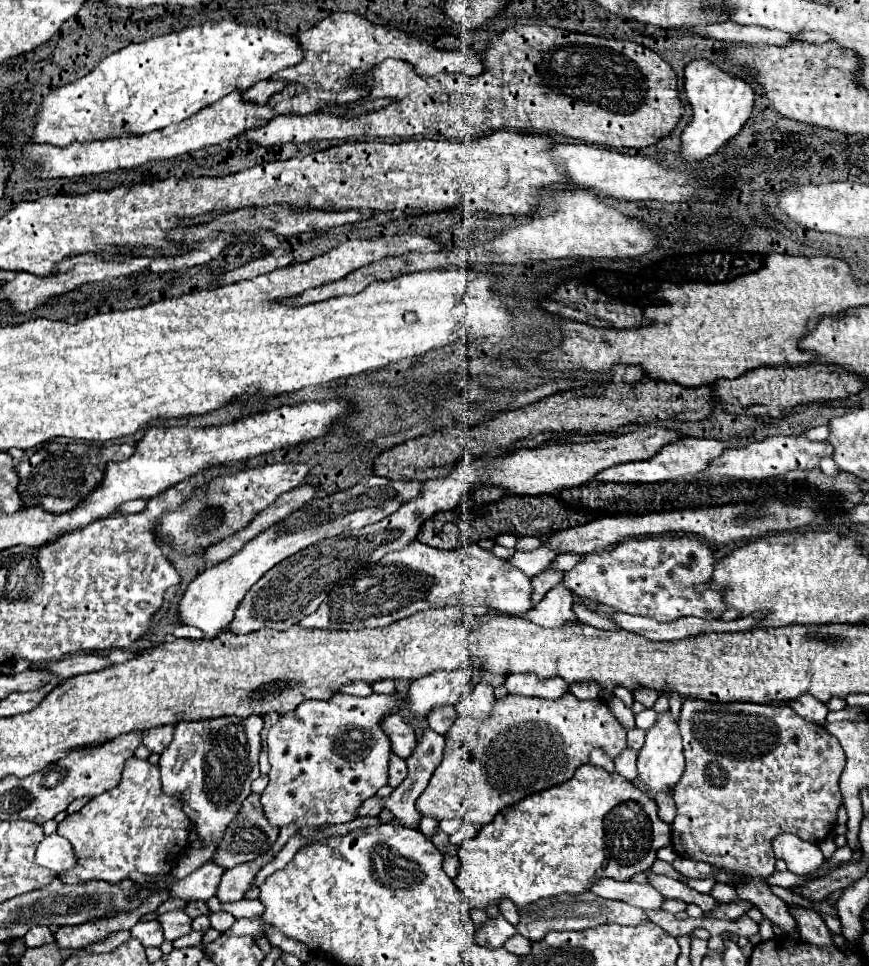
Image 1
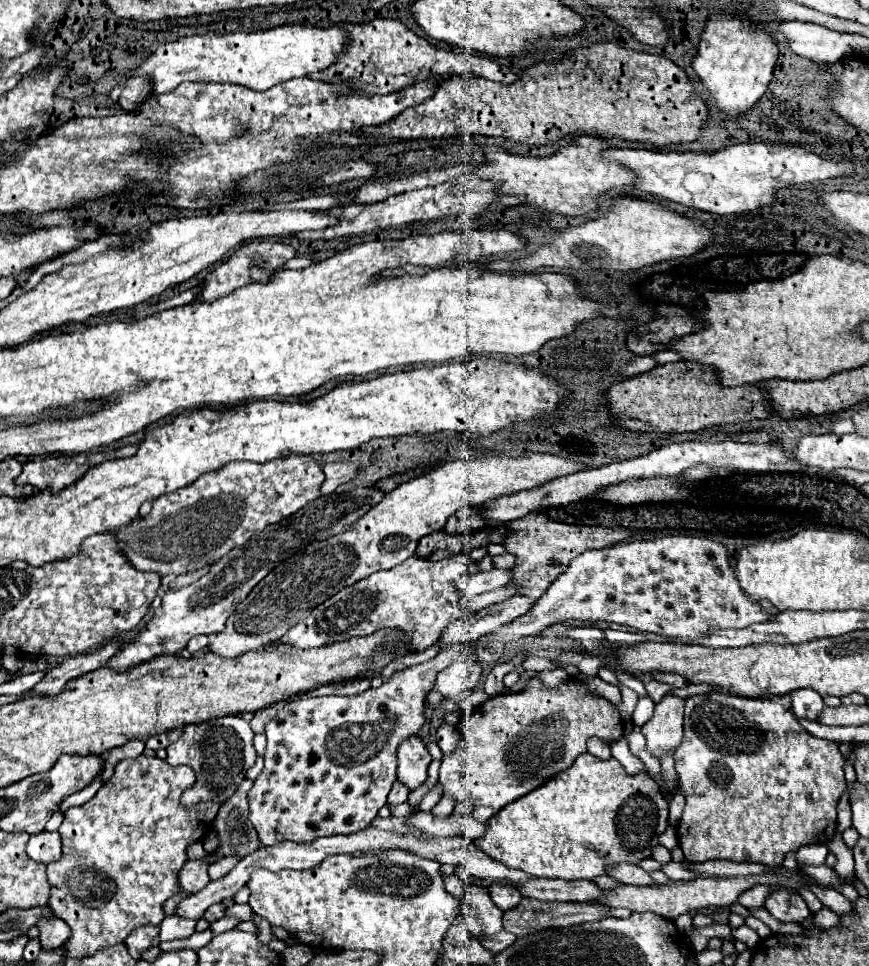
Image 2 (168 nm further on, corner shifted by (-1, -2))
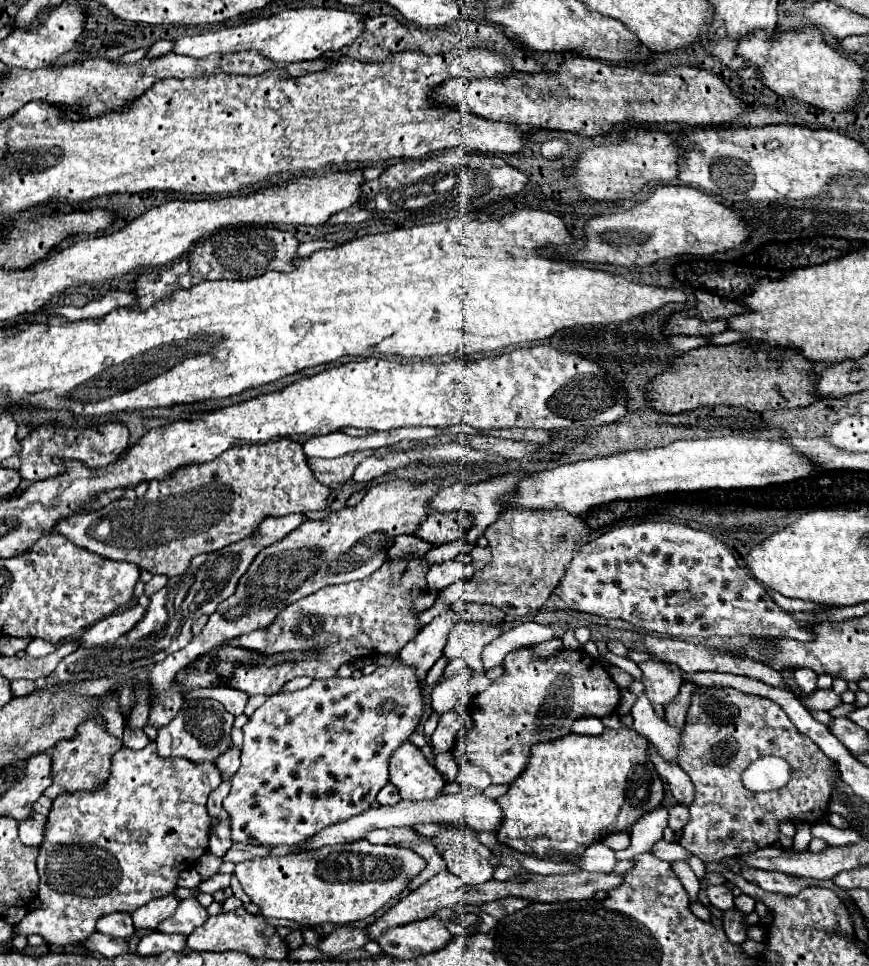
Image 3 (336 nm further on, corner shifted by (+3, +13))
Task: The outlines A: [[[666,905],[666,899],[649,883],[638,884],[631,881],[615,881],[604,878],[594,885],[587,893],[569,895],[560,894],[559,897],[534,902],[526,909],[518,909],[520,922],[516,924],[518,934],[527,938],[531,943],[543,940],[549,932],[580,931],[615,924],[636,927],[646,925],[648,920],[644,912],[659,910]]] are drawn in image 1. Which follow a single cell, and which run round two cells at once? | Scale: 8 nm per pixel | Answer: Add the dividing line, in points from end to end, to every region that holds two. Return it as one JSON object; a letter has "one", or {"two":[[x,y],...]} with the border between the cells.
{"A":{"two":[[590,891],[603,897],[619,899],[632,905],[637,905],[644,910]]}}

